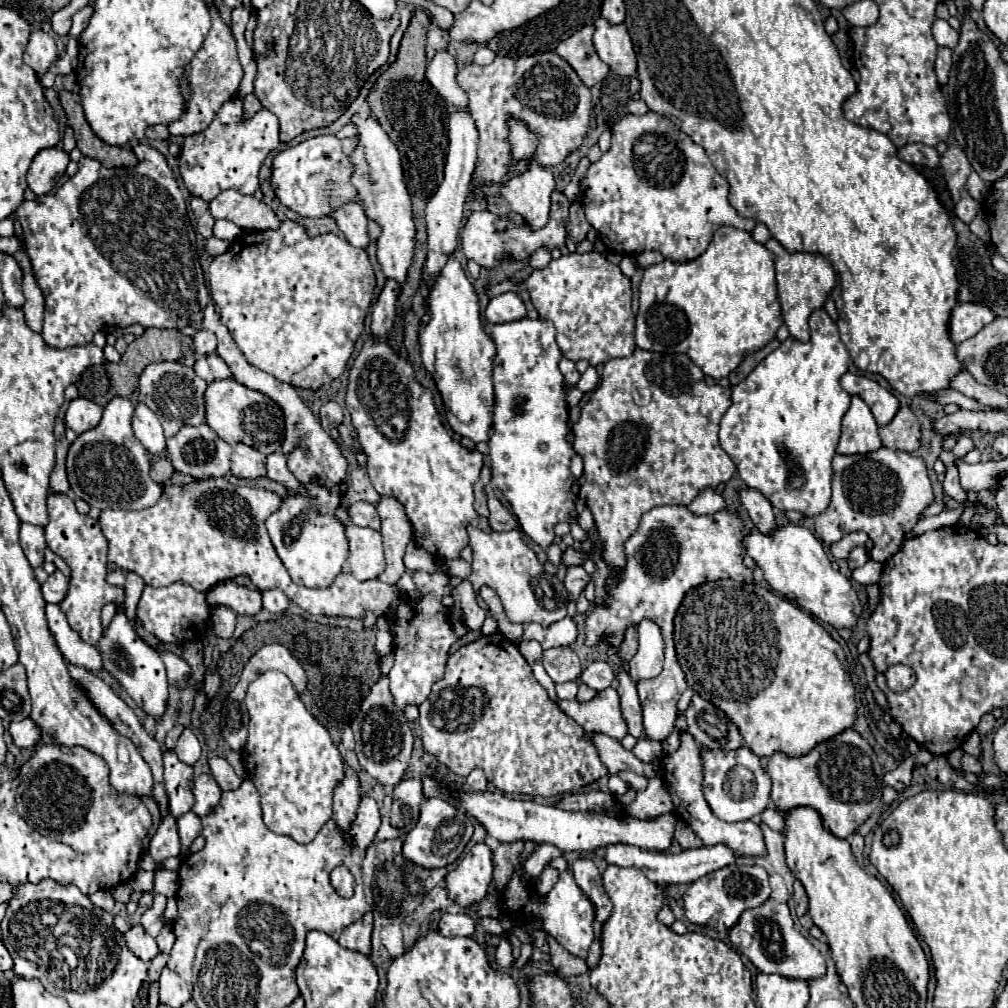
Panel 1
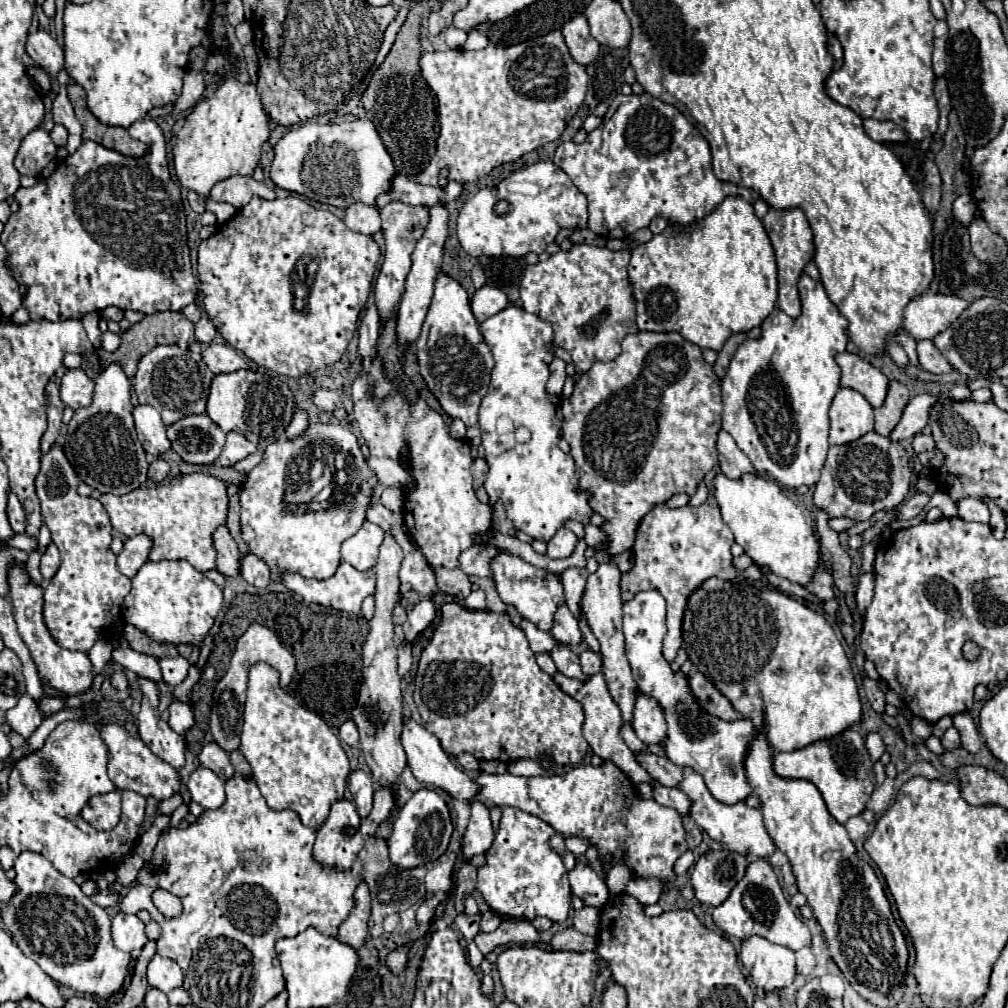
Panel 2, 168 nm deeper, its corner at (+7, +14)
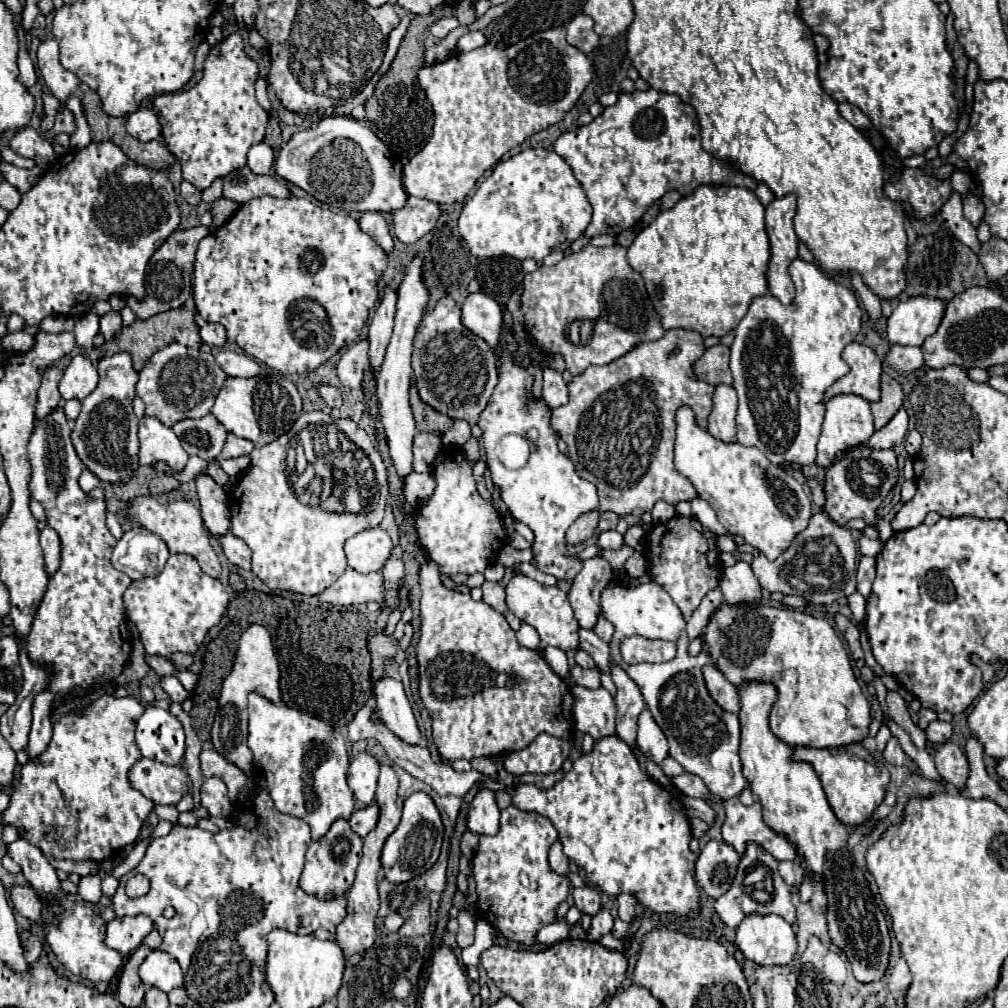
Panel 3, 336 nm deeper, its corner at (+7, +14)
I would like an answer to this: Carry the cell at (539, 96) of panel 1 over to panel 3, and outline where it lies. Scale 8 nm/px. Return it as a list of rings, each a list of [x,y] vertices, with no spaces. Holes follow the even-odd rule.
[[[550,28],[504,50],[486,44],[472,52],[452,54],[444,62],[424,66],[418,78],[420,88],[434,110],[434,128],[426,146],[414,154],[410,164],[404,168],[404,188],[410,196],[426,198],[436,204],[454,204],[464,202],[466,194],[476,186],[476,180],[510,148],[564,118],[588,86],[592,78],[592,64],[584,52],[566,42],[564,28]]]

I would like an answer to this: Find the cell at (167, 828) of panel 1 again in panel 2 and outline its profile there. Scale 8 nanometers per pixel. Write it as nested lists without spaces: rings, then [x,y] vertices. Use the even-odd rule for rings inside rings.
[[[174,794],[172,798],[166,798],[166,800],[162,800],[162,802],[158,802],[158,816],[172,816],[172,812],[178,808],[182,804],[182,796],[180,794]]]

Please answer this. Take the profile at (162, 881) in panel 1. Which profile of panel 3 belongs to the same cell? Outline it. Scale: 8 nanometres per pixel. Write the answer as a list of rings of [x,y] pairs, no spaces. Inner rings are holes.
[[[156,806],[154,812],[158,814],[160,820],[170,820],[170,822],[176,822],[178,820],[178,810],[174,806]]]

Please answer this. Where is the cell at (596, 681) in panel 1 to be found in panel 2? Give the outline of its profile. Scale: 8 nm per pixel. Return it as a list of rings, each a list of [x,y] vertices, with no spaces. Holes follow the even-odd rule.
[[[588,648],[588,650],[584,650],[580,654],[580,666],[582,666],[582,672],[586,676],[592,676],[592,674],[596,674],[596,672],[602,670],[602,658],[594,650]]]

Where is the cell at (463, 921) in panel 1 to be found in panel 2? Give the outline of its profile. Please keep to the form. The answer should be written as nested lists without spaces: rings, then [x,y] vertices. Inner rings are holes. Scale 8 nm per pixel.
[[[436,896],[426,898],[426,900],[420,904],[418,912],[416,912],[418,924],[430,924],[432,918],[434,918],[434,912],[436,912],[436,908],[438,908],[438,904],[440,904],[440,900],[438,900]]]

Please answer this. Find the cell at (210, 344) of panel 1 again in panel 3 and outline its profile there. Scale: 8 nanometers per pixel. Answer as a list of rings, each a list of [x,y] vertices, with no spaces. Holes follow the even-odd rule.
[[[208,324],[200,328],[200,336],[210,346],[222,346],[226,342],[226,330],[222,324]]]

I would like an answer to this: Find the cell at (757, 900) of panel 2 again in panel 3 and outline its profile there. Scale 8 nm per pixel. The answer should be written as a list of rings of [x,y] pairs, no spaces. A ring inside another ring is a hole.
[[[756,842],[746,844],[746,852],[742,854],[742,860],[730,890],[716,900],[716,912],[730,928],[738,928],[742,918],[752,912],[758,912],[758,914],[776,912],[782,918],[786,918],[790,924],[796,920],[796,908],[790,900],[790,886],[778,874],[778,860],[772,854],[768,854],[760,844]]]

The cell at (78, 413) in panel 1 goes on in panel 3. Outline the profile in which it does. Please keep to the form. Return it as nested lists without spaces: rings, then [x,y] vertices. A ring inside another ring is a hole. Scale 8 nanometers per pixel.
[[[78,354],[64,370],[58,388],[64,400],[72,400],[72,398],[84,400],[96,388],[96,384],[98,384],[96,366],[86,358],[86,354]]]

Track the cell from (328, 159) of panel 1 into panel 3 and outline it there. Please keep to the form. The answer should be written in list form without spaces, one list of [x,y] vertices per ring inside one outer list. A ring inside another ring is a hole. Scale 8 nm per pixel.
[[[330,116],[320,120],[316,128],[296,132],[280,148],[280,154],[276,158],[276,174],[286,182],[300,186],[316,200],[332,208],[342,208],[346,212],[392,212],[400,210],[408,200],[408,194],[402,186],[402,164],[368,126],[350,116]]]

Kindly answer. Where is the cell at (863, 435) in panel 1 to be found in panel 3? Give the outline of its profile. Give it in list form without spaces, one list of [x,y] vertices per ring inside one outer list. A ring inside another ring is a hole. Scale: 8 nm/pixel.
[[[840,394],[834,396],[832,400],[826,402],[826,414],[824,414],[824,422],[822,422],[822,432],[820,432],[820,440],[818,440],[818,456],[816,456],[816,464],[822,468],[828,468],[830,462],[834,460],[836,452],[842,452],[850,446],[860,446],[864,442],[870,440],[870,436],[874,434],[874,422],[872,422],[872,412],[870,412],[870,404],[854,394]]]

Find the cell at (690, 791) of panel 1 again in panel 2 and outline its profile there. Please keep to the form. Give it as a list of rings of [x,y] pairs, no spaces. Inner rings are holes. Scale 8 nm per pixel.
[[[682,768],[682,770],[684,770],[684,778],[678,784],[678,788],[692,802],[690,816],[694,818],[694,822],[698,824],[698,828],[702,832],[706,832],[712,840],[720,842],[726,850],[740,852],[744,856],[758,856],[758,858],[772,856],[776,846],[774,846],[774,842],[770,840],[770,836],[766,832],[766,826],[764,826],[764,820],[762,820],[762,812],[758,808],[750,808],[744,802],[732,804],[732,806],[722,804],[708,792],[708,788],[706,788],[706,784],[704,784],[704,780],[702,780],[702,776],[698,772],[694,772],[692,768]]]

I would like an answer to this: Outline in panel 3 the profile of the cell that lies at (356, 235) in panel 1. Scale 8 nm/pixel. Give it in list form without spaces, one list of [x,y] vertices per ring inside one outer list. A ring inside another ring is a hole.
[[[364,212],[362,218],[358,220],[358,224],[366,234],[370,234],[376,240],[376,244],[386,254],[392,252],[394,240],[392,240],[392,234],[390,234],[390,226],[386,224],[386,220],[384,220],[384,216],[380,212]]]

